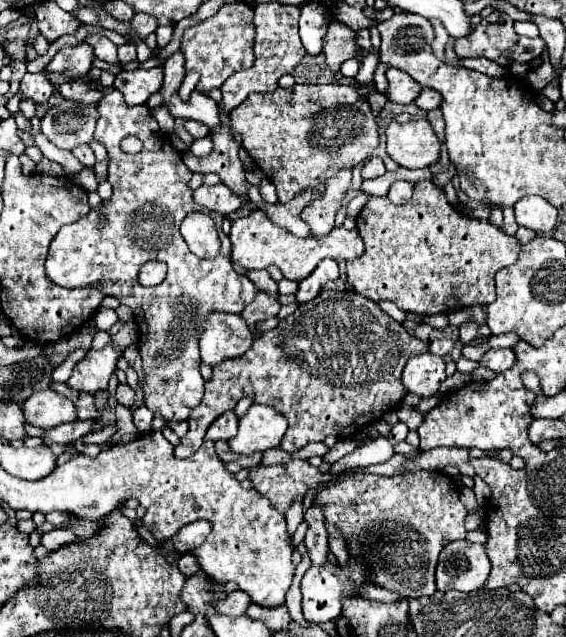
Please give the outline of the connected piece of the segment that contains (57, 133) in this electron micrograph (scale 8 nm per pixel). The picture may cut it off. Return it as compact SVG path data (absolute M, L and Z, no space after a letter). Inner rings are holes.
M62 101L54 105L42 117L42 133L60 149L74 149L78 145L90 143L96 127L96 107L78 105L74 101Z

